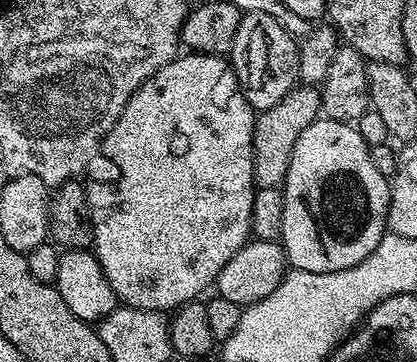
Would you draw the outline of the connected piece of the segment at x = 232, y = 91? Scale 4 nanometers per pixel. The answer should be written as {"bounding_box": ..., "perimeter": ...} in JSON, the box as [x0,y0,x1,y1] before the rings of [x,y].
{"bounding_box":[87,53,255,312],"perimeter":[[[185,53],[185,56],[174,57],[167,65],[163,65],[154,73],[127,101],[119,121],[110,129],[103,140],[103,155],[110,159],[121,170],[118,183],[97,183],[88,188],[87,219],[92,226],[93,242],[91,250],[103,265],[107,279],[111,281],[111,289],[115,289],[118,300],[124,306],[138,307],[148,311],[172,312],[185,303],[194,302],[200,291],[214,286],[227,261],[239,253],[239,249],[250,242],[251,205],[255,184],[253,181],[253,125],[255,112],[253,106],[245,99],[237,75],[233,71],[230,60],[221,55],[204,53]]]}

